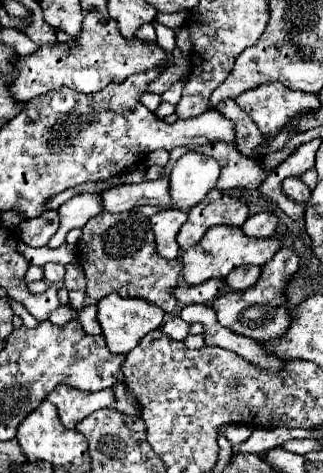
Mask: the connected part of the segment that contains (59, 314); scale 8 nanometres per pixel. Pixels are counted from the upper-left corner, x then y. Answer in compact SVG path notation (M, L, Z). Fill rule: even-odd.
M62 305L62 307L58 307L58 309L52 313L52 317L48 317L48 319L50 319L52 323L56 323L56 321L74 321L74 319L78 319L78 317L80 317L80 311Z

